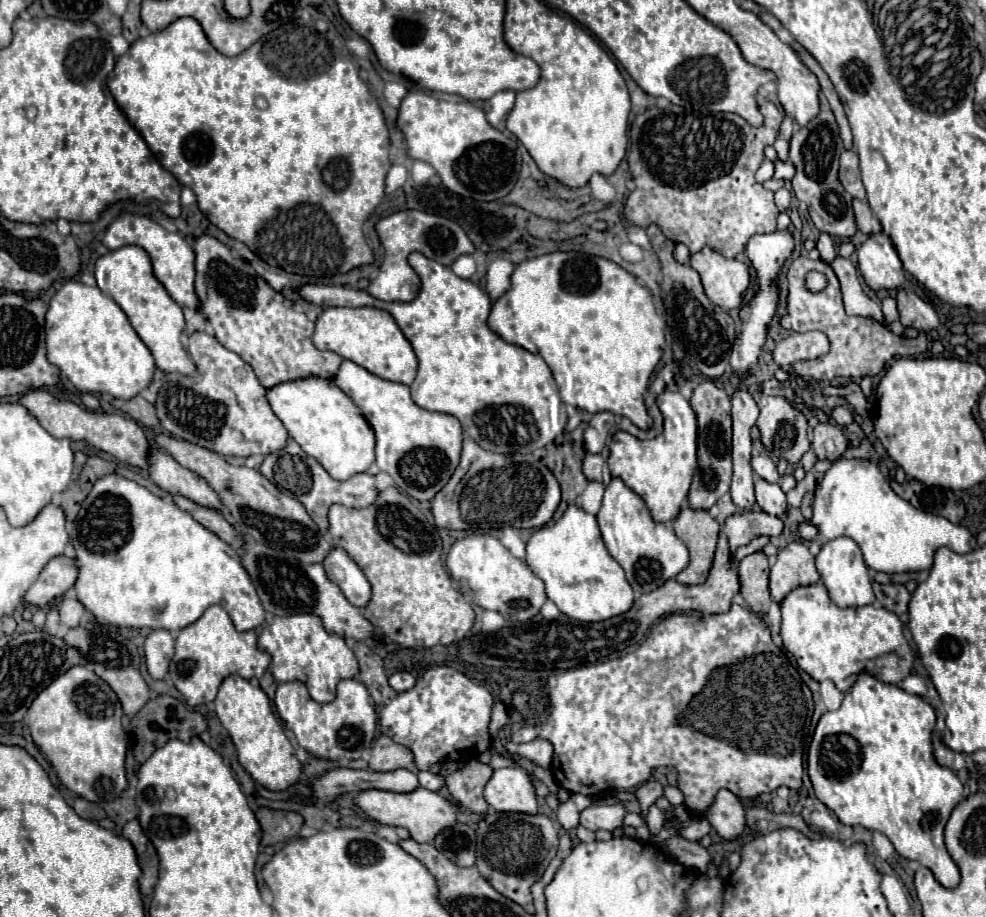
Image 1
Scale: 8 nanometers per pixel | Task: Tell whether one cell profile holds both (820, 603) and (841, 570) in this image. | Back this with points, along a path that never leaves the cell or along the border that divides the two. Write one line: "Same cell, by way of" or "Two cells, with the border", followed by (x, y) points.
Two cells, with the border (822, 582), (828, 589), (832, 602), (840, 608), (862, 607), (876, 603)

